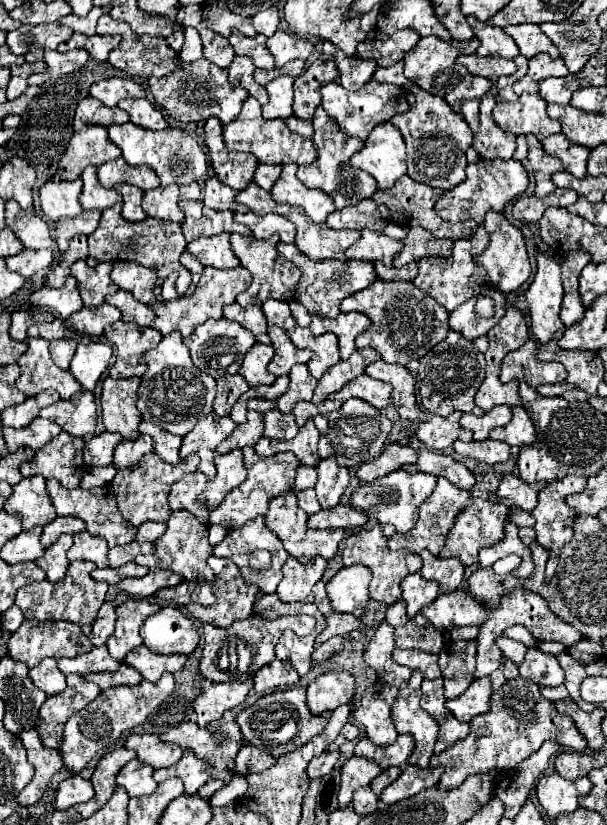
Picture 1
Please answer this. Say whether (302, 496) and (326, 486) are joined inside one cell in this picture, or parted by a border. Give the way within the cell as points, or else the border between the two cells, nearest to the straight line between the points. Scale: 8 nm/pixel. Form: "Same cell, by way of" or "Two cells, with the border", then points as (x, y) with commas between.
Two cells, with the border (313, 488), (315, 490), (318, 502), (320, 503), (320, 506), (322, 508)

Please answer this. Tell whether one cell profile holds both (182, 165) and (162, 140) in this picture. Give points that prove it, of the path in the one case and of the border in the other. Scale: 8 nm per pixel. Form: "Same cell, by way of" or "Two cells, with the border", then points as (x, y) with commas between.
Same cell, by way of (173, 150)

